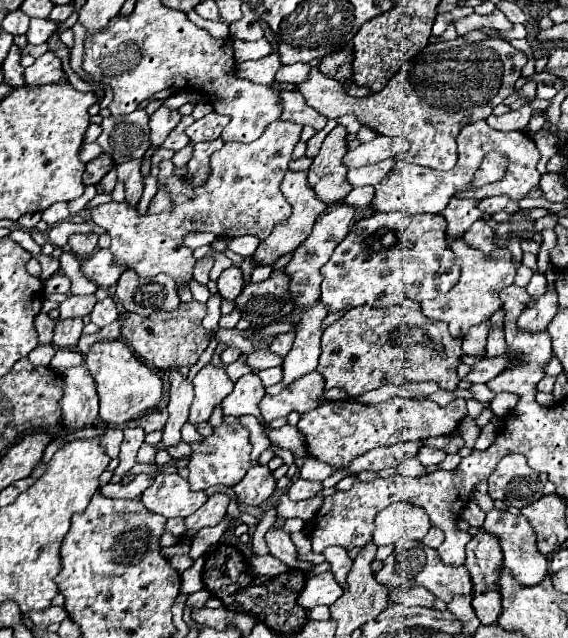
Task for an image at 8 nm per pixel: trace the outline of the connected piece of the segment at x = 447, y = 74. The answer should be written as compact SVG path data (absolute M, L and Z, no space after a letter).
M456 37L452 41L426 45L412 61L402 65L382 91L370 97L354 99L346 95L344 83L324 77L316 67L308 73L306 81L296 85L296 91L304 95L308 107L328 119L354 113L362 125L380 135L406 137L410 141L408 153L416 153L416 165L450 171L458 161L458 131L468 123L492 115L492 109L514 93L514 83L526 61L528 59L508 41L466 41Z

